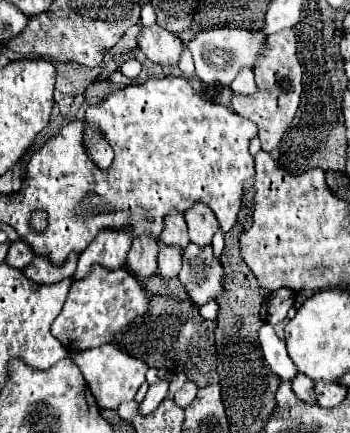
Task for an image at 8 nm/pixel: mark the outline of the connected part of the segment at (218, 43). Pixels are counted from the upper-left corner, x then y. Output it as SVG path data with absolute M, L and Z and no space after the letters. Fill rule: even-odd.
M215 28L199 32L187 48L195 60L195 74L205 82L225 82L231 84L241 66L255 66L257 54L263 50L263 32L247 32L243 28Z

